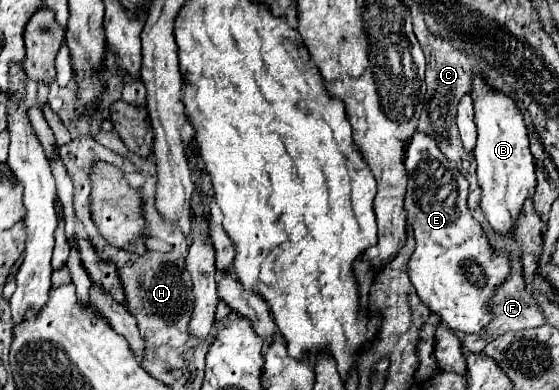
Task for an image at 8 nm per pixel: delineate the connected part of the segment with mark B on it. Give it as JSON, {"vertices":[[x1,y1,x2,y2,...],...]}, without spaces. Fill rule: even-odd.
{"vertices":[[478,76,472,82,472,100,474,100,474,112,476,112,476,126,478,126,478,144,474,148,474,158,476,158,476,176,478,176,478,184,482,188,482,198,480,198,480,208,486,216,486,220,490,222,492,230,498,236,512,236,516,222,522,214,522,206,524,200,532,196,532,192,536,190,536,176,534,176,534,158,530,154,528,148,528,130,524,126,522,114,516,108,514,100,508,98,502,92,490,90,484,80,480,80]]}

